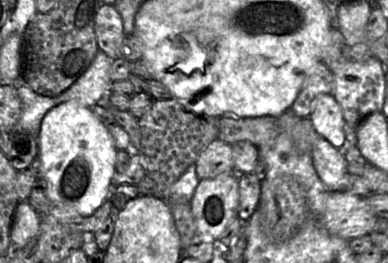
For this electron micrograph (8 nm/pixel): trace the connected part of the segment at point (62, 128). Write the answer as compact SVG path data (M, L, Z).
M75 100L61 103L44 116L38 136L38 157L48 196L55 206L91 215L105 200L115 172L117 149L107 127L91 108Z

